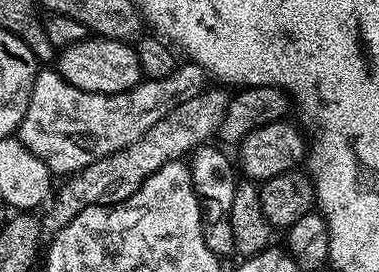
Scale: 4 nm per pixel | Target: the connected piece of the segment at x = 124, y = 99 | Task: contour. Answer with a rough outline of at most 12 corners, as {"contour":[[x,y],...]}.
{"contour":[[187,61],[106,95],[35,76],[17,137],[56,176],[137,141],[208,86]]}

